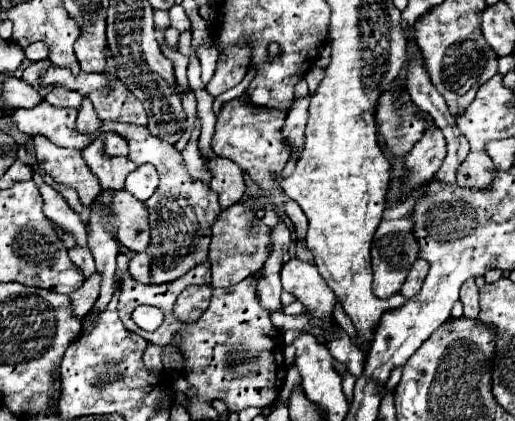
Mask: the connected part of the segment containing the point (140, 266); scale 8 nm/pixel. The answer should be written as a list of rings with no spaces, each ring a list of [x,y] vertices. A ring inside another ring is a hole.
[[[138,253],[136,257],[130,259],[130,275],[138,281],[138,283],[150,283],[150,259],[146,253]]]

